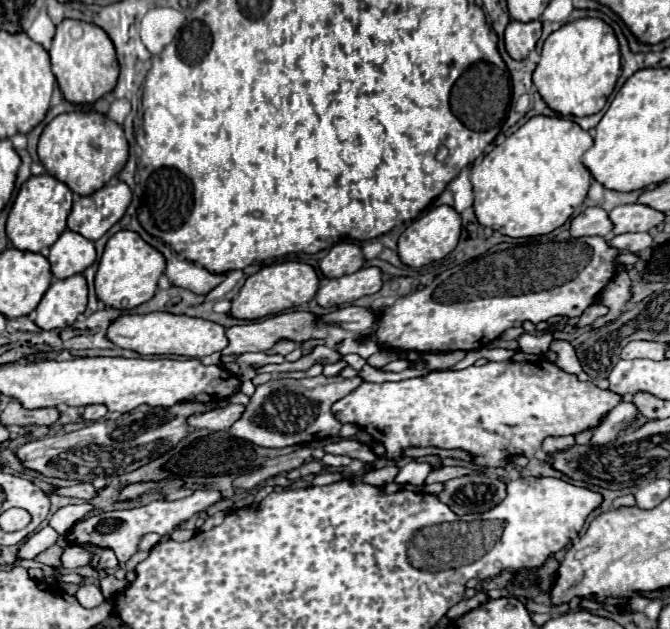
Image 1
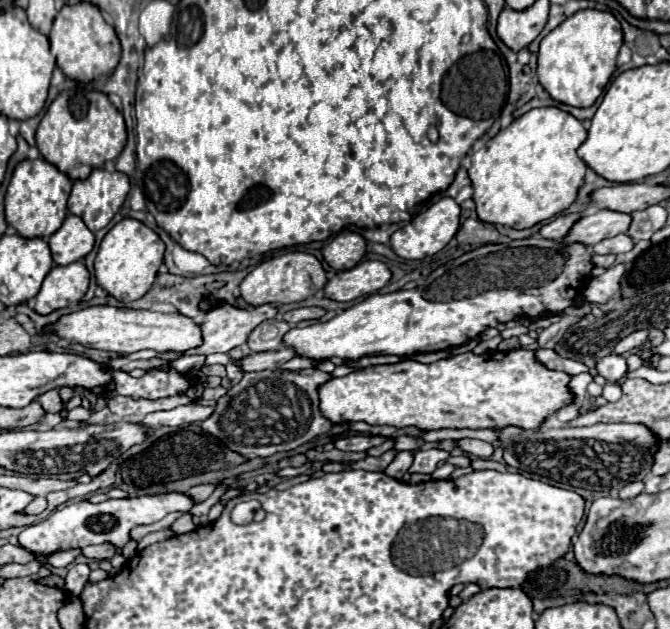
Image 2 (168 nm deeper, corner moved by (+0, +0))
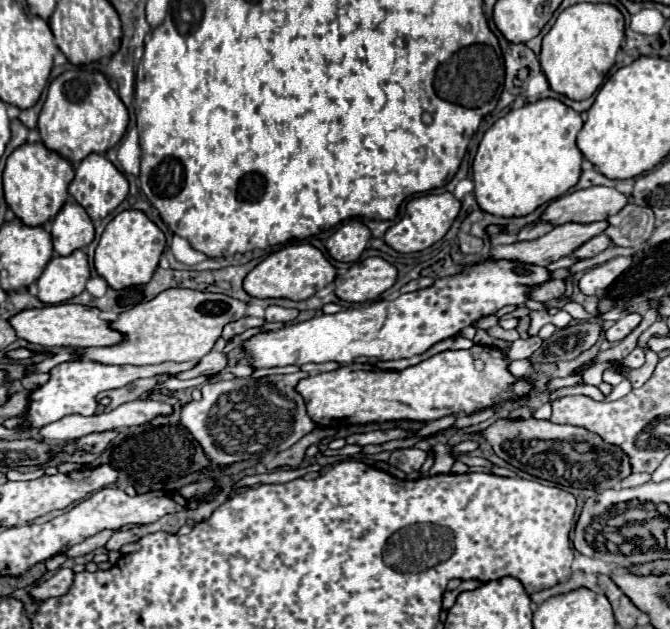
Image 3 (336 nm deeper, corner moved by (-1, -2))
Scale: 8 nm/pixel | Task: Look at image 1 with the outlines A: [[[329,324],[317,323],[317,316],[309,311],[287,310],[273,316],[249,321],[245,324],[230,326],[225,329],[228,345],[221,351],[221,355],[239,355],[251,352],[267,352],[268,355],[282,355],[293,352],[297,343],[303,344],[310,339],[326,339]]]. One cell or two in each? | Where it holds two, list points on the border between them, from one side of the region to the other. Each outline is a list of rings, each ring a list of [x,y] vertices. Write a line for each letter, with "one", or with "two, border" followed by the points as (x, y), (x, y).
A: two, border (296, 343), (291, 339), (283, 338), (265, 351)

